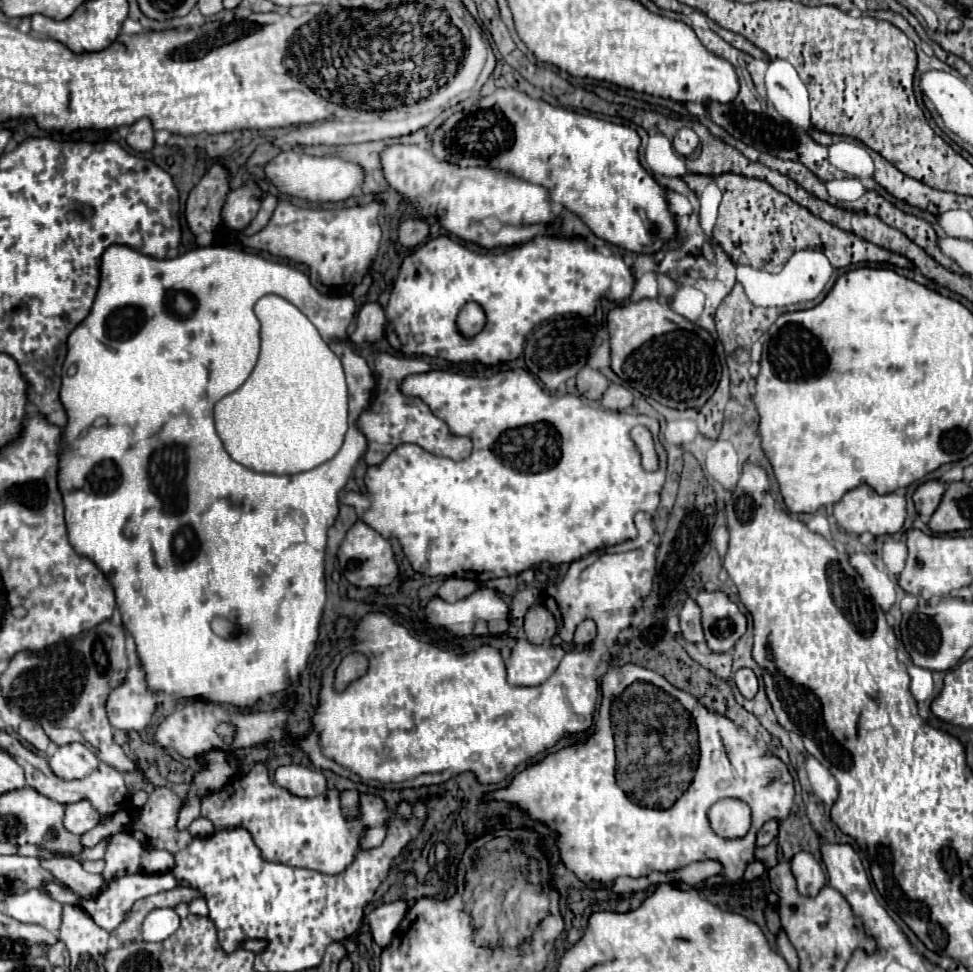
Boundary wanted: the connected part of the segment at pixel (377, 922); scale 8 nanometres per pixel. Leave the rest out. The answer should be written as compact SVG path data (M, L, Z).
M402 900L390 902L390 904L382 904L378 908L374 908L370 914L364 916L364 922L370 926L372 938L378 946L388 946L398 924L402 922L404 914L406 914L408 906Z

